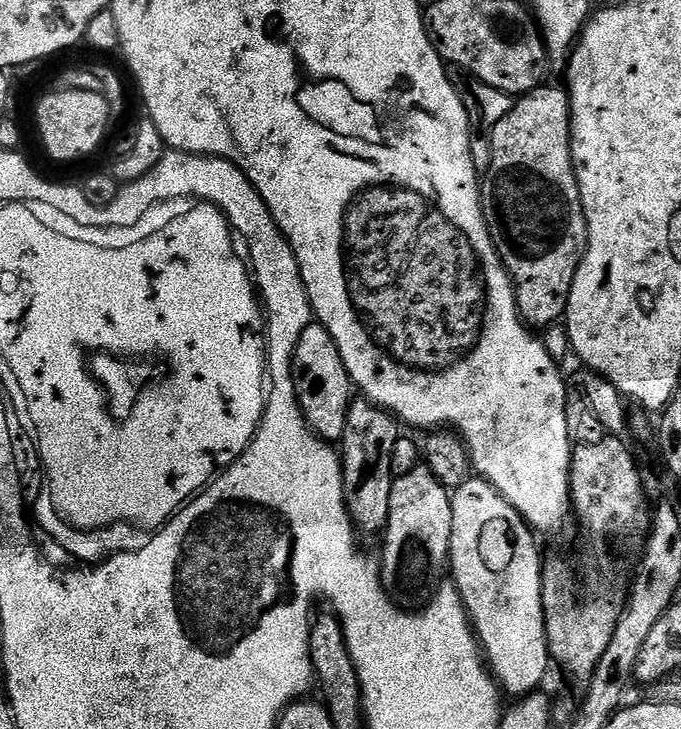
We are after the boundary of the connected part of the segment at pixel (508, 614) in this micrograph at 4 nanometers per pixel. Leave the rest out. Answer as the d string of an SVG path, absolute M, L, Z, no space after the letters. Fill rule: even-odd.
M473 478L467 480L467 482L462 486L458 486L451 493L451 497L452 513L454 514L452 541L450 542L451 579L454 581L456 589L460 592L464 608L468 611L468 618L472 622L472 631L476 634L476 639L482 649L483 655L486 657L486 663L497 685L499 685L507 695L509 692L510 695L516 696L512 698L523 698L541 687L540 683L543 682L544 675L548 672L548 664L550 668L548 635L546 634L546 626L544 625L544 607L542 606L542 578L544 574L542 571L542 555L540 556L540 548L536 545L535 540L537 537L534 535L533 529L528 527L528 523L520 517L518 510L514 506L510 506L510 502L506 502L506 498L502 498L500 491L486 479Z

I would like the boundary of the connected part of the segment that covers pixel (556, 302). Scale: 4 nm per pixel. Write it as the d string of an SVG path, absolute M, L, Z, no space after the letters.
M541 86L533 92L526 92L513 103L510 114L498 122L498 126L492 128L492 157L490 158L490 170L482 173L480 181L480 205L484 211L484 221L490 230L490 238L494 242L496 252L516 290L516 306L520 309L520 319L533 330L545 330L552 324L557 323L563 317L564 311L568 308L570 298L570 286L574 282L574 274L580 265L581 255L588 242L588 223L580 197L580 187L576 181L576 166L572 163L572 99L568 97L567 87L548 88Z

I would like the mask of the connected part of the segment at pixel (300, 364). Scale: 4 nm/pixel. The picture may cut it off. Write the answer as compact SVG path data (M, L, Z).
M319 322L308 324L306 330L302 330L302 334L298 338L298 346L292 355L292 381L296 387L296 397L308 427L325 442L343 441L348 406L354 399L354 385L342 362L342 354L338 354L338 346L334 346L334 338L330 338L330 330L326 330Z

